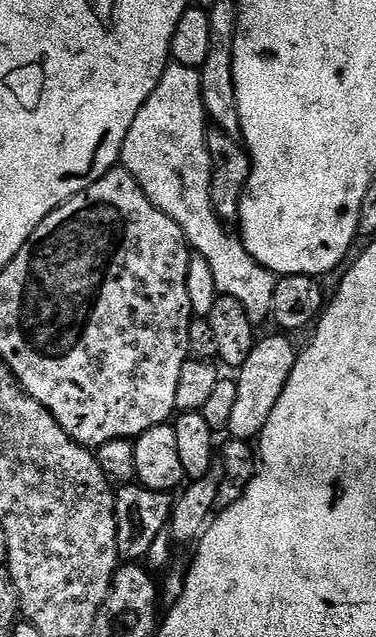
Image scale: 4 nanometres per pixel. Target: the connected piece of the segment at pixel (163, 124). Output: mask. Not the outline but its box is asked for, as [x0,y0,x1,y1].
[120,63,278,324]

